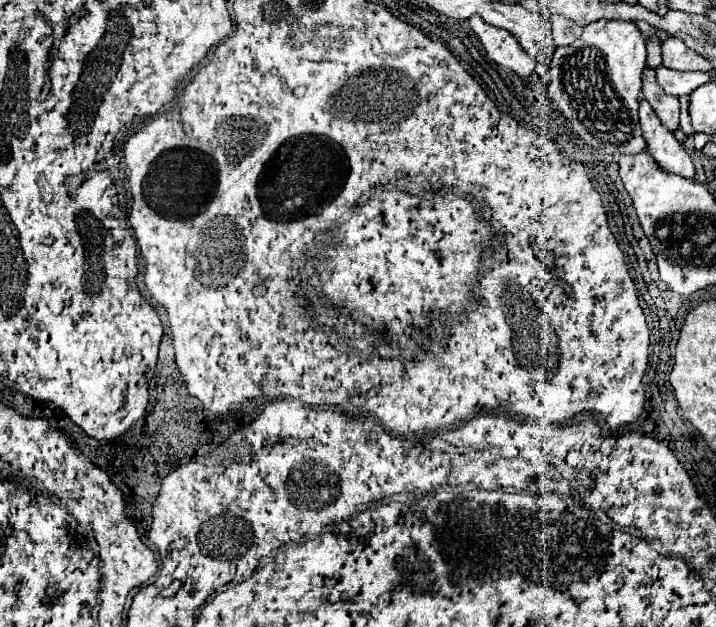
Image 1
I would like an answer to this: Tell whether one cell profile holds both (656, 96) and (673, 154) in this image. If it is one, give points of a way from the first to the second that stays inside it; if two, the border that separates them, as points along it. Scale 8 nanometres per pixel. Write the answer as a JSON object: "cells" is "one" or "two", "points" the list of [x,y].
{"cells":"two","points":[[642,98],[646,99],[647,103],[654,107],[655,113],[660,117],[662,124],[674,133]]}

